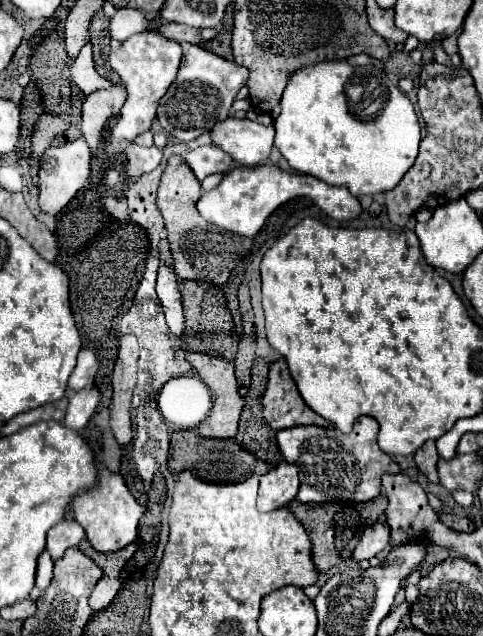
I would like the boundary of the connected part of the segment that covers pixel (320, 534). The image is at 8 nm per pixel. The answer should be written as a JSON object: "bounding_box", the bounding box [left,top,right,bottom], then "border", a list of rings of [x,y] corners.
{"bounding_box":[288,496,386,572],"border":[[[378,496],[372,502],[366,504],[326,504],[326,506],[312,506],[312,504],[300,504],[292,500],[288,504],[288,510],[302,522],[306,528],[310,540],[312,540],[312,562],[318,572],[326,572],[328,568],[340,564],[342,560],[348,560],[354,546],[358,544],[362,532],[366,526],[378,520],[378,516],[386,510],[386,496]]]}

